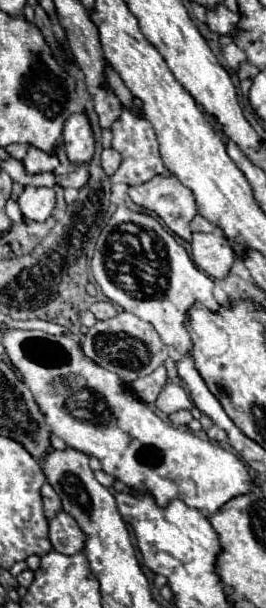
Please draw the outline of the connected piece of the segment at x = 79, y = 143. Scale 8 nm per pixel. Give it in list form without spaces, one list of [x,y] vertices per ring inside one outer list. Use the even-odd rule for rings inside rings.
[[[74,113],[64,123],[64,147],[70,161],[88,163],[94,155],[94,135],[86,113]]]

